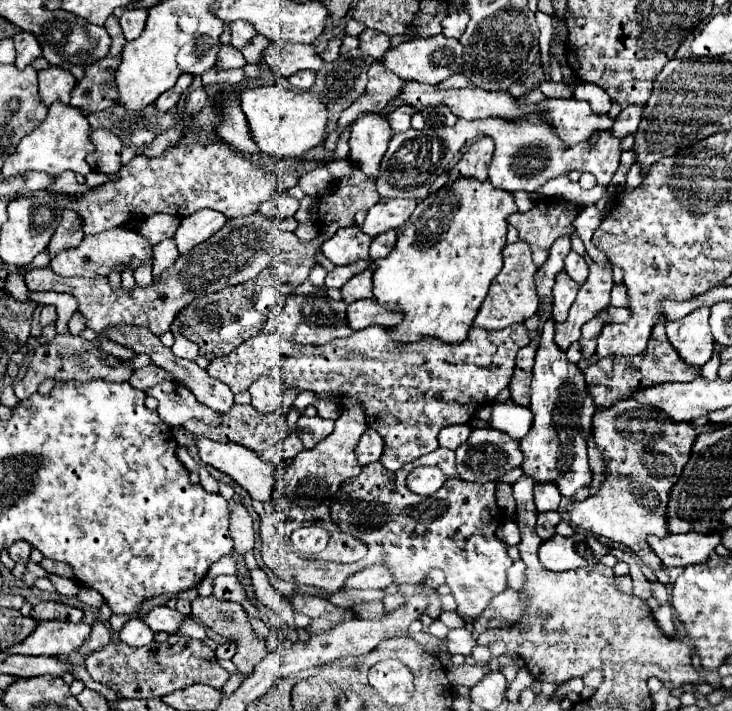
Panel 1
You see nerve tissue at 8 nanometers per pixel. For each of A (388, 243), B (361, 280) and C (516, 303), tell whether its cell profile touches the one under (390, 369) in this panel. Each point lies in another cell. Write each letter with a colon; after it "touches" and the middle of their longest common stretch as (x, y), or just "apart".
A: apart
B: apart
C: touches (496, 330)

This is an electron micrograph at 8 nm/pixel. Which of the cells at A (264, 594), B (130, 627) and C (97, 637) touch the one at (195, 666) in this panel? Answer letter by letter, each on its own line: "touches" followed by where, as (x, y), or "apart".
A: apart
B: touches (135, 646)
C: touches (98, 649)

